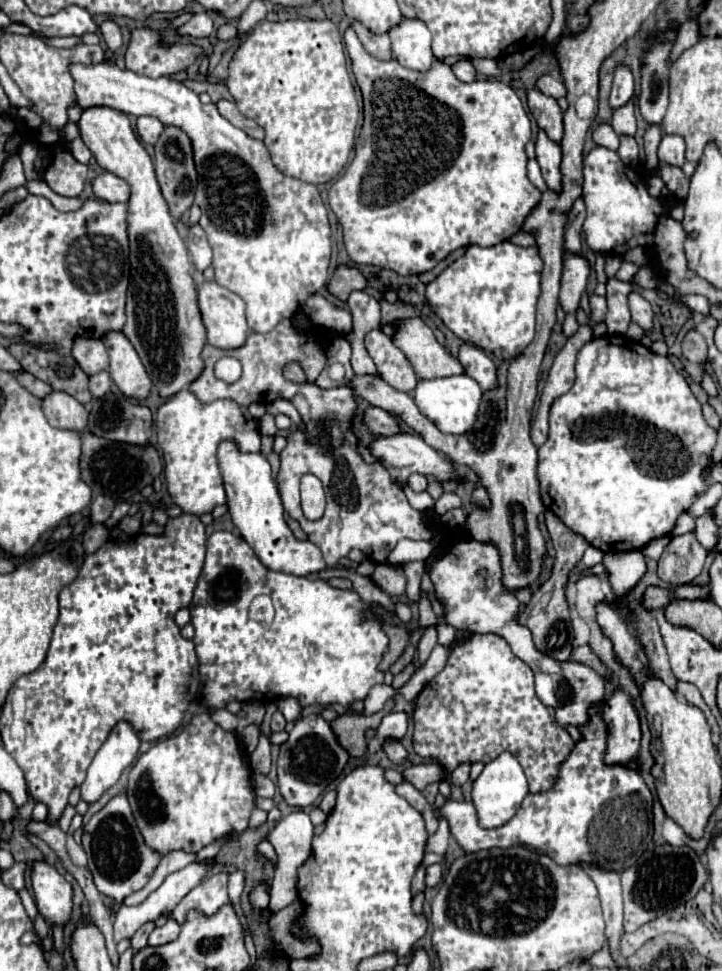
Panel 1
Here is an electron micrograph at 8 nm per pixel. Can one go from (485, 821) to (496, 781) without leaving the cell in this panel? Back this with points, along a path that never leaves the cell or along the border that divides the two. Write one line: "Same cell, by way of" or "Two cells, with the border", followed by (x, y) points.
Same cell, by way of (490, 801)

